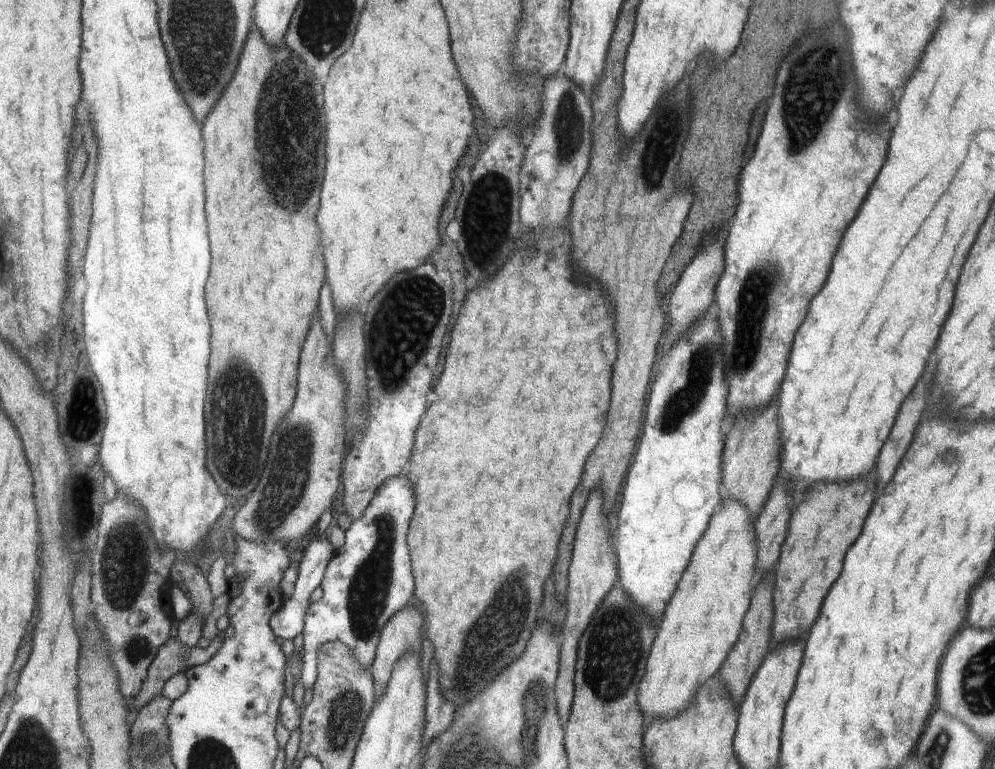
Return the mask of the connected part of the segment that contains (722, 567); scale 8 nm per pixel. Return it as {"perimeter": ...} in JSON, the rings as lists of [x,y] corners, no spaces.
{"perimeter":[[[728,497],[710,517],[702,538],[696,543],[690,562],[682,572],[667,607],[658,620],[658,632],[646,663],[646,674],[640,682],[637,701],[647,723],[650,718],[676,716],[683,711],[693,699],[697,688],[718,672],[738,640],[744,615],[749,609],[755,590],[752,582],[757,567],[758,545],[753,524],[746,503]]]}

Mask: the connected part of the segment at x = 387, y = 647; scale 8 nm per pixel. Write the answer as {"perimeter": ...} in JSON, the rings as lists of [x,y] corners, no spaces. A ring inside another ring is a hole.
{"perimeter":[[[413,602],[407,604],[390,620],[390,624],[382,627],[382,644],[378,645],[378,660],[374,661],[372,672],[376,694],[381,696],[386,683],[389,683],[393,666],[401,659],[402,655],[412,651],[420,655],[420,640],[422,640],[422,624],[424,618],[418,612]]]}

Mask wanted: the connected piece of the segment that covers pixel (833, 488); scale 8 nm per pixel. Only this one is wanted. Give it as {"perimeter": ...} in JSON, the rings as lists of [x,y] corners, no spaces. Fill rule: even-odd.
{"perimeter":[[[868,474],[868,478],[856,478],[854,482],[816,482],[810,486],[810,490],[804,494],[802,504],[792,514],[788,538],[782,546],[782,554],[776,566],[776,588],[774,588],[773,598],[774,622],[771,623],[772,648],[786,638],[790,641],[790,638],[800,636],[816,620],[826,592],[830,590],[834,580],[840,576],[842,558],[846,550],[852,546],[852,542],[860,536],[862,524],[874,504],[878,486],[876,486],[876,480],[872,480],[870,476],[872,474]]]}

